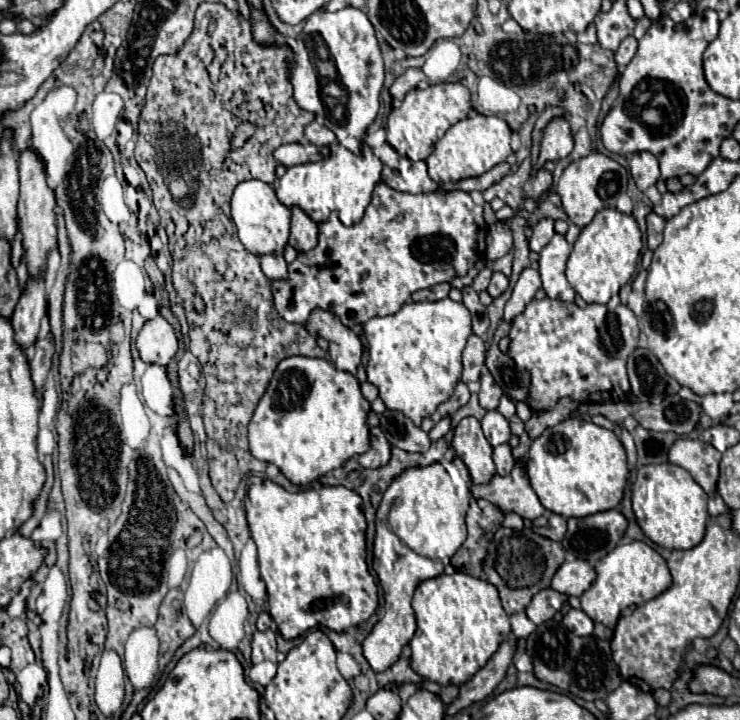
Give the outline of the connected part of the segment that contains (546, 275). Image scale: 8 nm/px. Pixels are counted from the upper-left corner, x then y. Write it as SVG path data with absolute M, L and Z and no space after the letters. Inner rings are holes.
M554 234L554 238L548 242L548 246L540 252L540 276L544 290L550 298L560 298L564 302L574 302L574 288L564 276L566 260L570 256L570 244L562 234Z

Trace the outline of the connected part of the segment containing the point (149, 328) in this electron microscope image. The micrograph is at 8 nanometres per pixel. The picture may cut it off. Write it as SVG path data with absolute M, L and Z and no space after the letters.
M156 316L142 326L136 338L136 348L144 362L166 366L178 350L178 340L172 326L162 316Z

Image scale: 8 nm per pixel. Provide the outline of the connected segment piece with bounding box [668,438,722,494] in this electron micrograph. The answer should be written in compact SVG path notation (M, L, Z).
M680 438L670 448L670 462L682 466L690 472L690 476L702 486L706 494L716 494L716 480L718 480L718 464L720 452L702 440Z

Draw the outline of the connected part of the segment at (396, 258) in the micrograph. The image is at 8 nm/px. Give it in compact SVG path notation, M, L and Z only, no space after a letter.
M378 182L376 190L374 190L374 196L372 196L372 202L368 204L364 216L360 222L356 222L354 226L344 226L338 218L334 218L334 214L330 214L330 218L326 222L320 222L318 224L318 244L316 248L308 250L308 252L298 252L296 260L288 264L288 278L284 280L272 280L272 296L274 296L274 308L278 310L278 314L286 320L286 322L292 322L292 324L306 324L310 314L314 310L330 310L346 328L354 328L356 324L366 324L370 318L374 316L388 316L390 310L392 314L398 312L402 308L402 304L420 288L430 288L430 286L436 286L440 282L450 282L454 278L462 278L468 274L468 270L474 266L476 260L480 260L486 252L486 222L482 218L482 206L474 204L470 194L462 192L462 190L454 190L454 192L428 192L428 194L404 194L404 192L396 192L392 190L388 184L384 182Z

